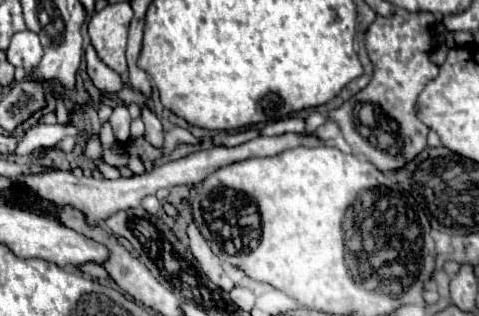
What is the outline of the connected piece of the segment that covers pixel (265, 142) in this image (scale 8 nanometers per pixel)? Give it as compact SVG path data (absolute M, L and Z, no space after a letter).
M287 133L281 137L257 137L253 141L247 141L239 147L211 147L211 149L203 149L203 151L195 151L187 157L175 159L175 161L167 161L159 167L151 167L149 171L145 171L143 175L133 175L129 179L119 177L119 179L93 179L93 177L75 177L69 171L49 171L49 173L41 173L41 175L25 175L21 177L21 181L39 197L53 201L57 205L73 205L77 209L81 209L87 217L87 221L91 225L95 225L97 221L107 219L111 213L117 213L119 209L129 209L129 207L139 207L141 199L147 195L153 195L157 189L165 187L171 189L175 185L195 185L201 183L203 179L207 179L211 173L215 173L221 167L227 167L231 163L237 161L245 161L251 157L267 157L267 155L277 155L283 149L291 149L291 147L299 147L299 145L307 145L307 147L315 147L321 145L321 141L313 135L305 137L305 135L295 135L295 133Z

